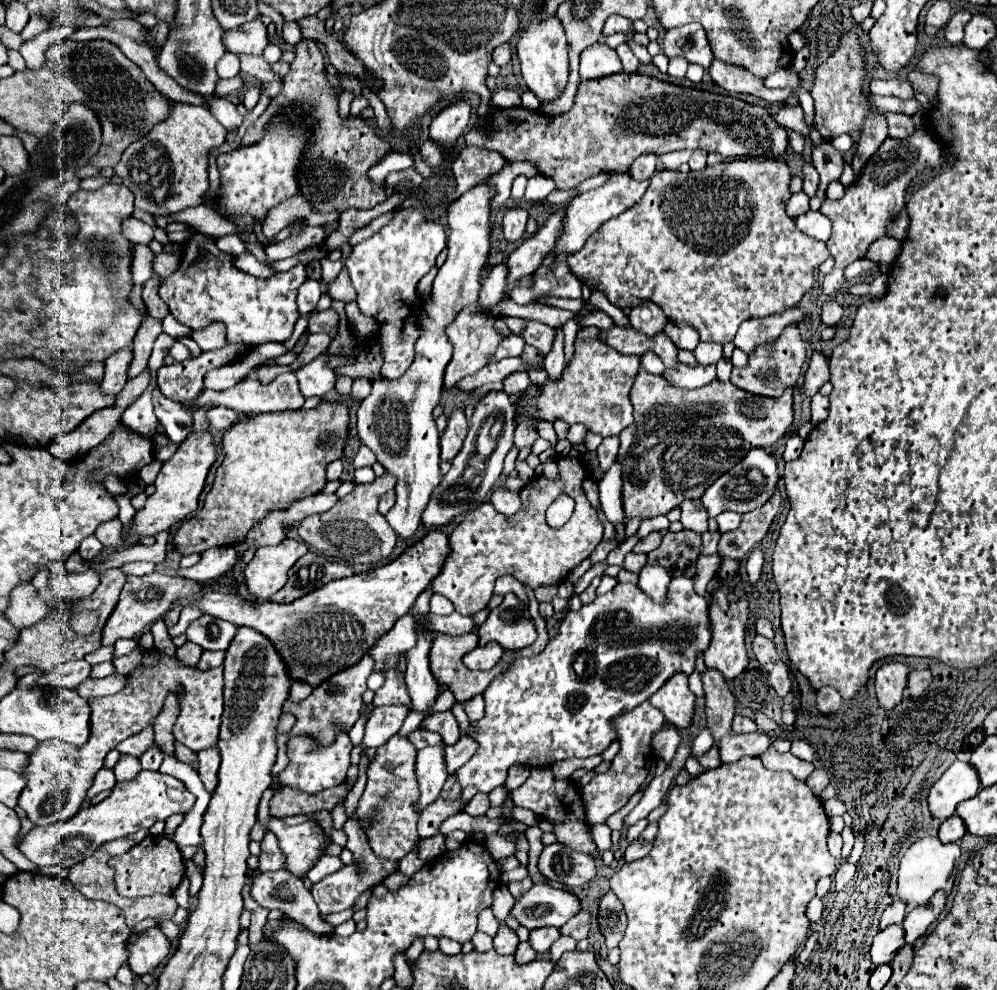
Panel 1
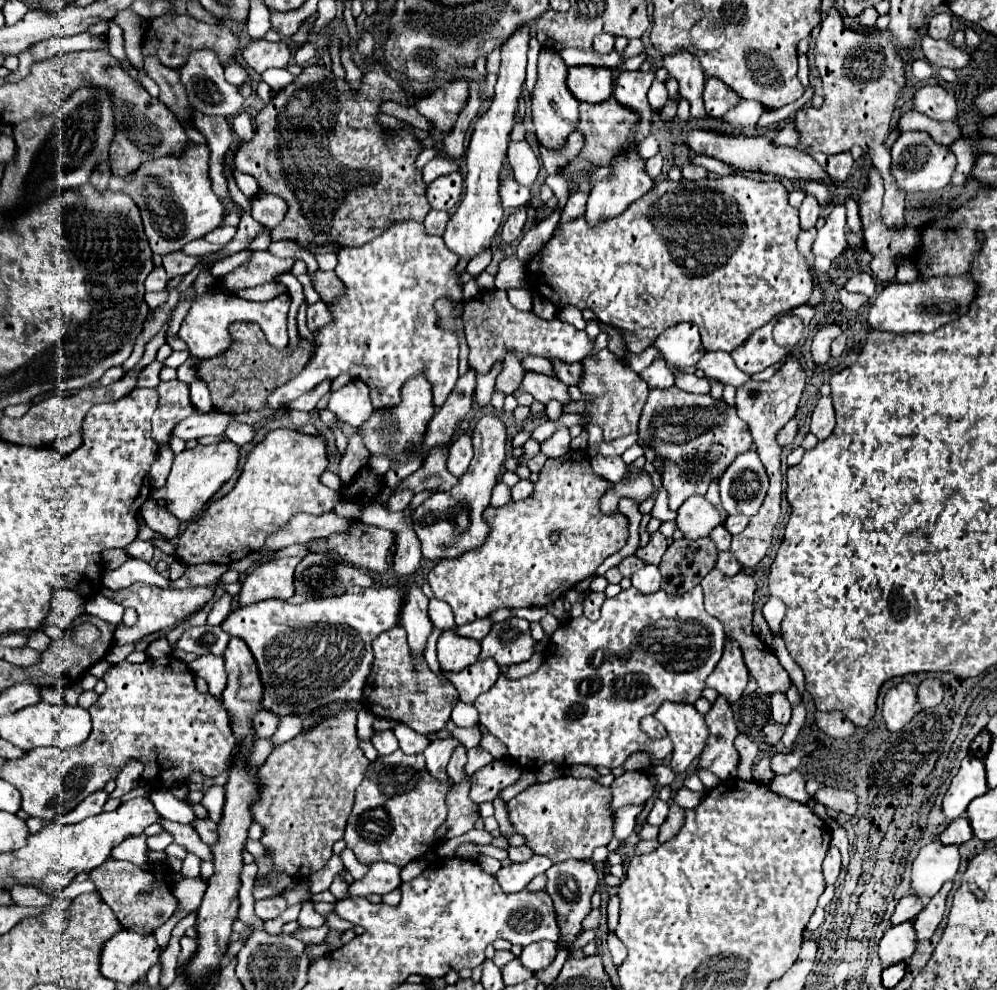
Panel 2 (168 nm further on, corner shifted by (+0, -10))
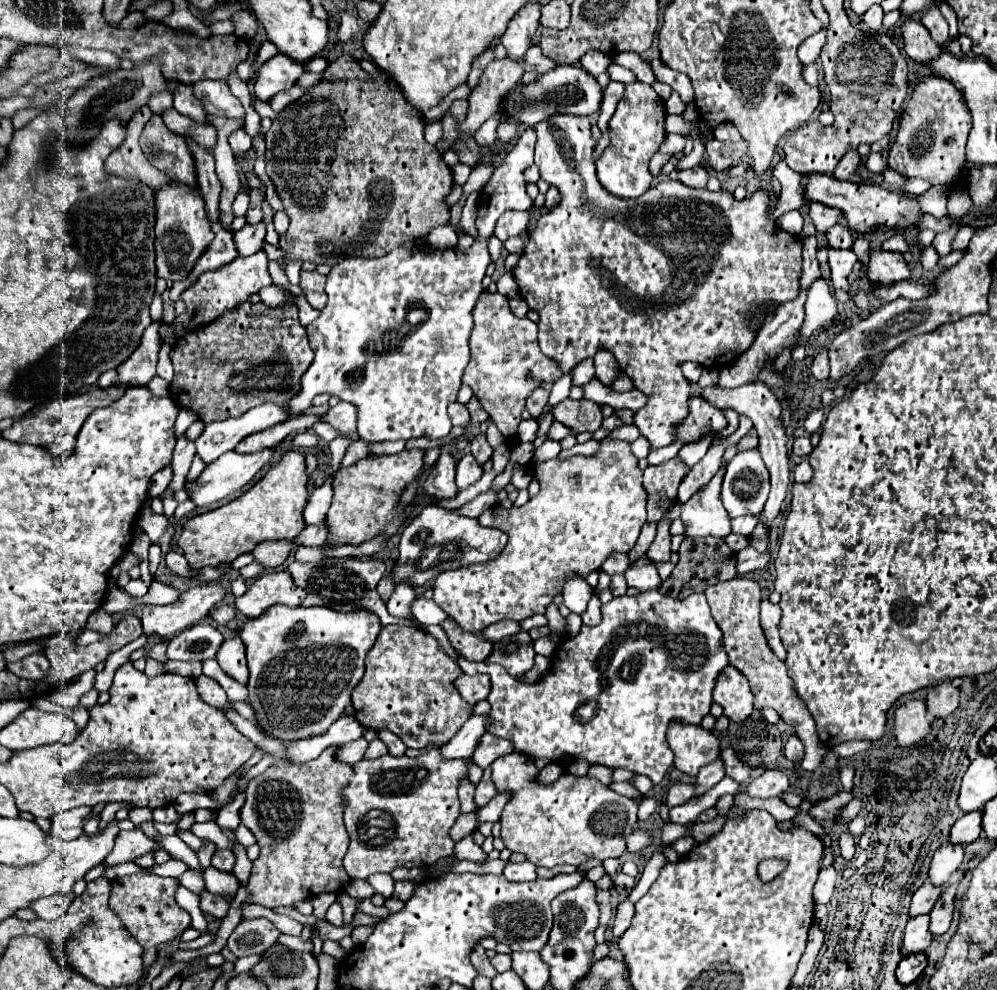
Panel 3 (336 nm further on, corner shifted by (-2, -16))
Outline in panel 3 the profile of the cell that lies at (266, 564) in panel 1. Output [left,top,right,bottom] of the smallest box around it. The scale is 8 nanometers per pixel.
[235,572,305,618]

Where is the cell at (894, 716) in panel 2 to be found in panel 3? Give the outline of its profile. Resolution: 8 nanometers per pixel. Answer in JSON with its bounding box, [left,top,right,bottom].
[895,700,931,746]

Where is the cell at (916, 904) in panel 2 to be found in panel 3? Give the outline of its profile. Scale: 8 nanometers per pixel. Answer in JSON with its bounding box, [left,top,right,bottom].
[909,880,945,916]

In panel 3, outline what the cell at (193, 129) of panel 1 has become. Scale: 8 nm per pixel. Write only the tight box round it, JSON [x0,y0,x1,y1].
[155,182,213,282]

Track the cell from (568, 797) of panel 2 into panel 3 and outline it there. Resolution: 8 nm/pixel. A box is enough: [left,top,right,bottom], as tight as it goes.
[491,752,637,868]

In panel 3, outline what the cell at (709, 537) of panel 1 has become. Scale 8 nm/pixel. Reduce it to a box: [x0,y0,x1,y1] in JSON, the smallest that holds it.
[725,534,749,552]

